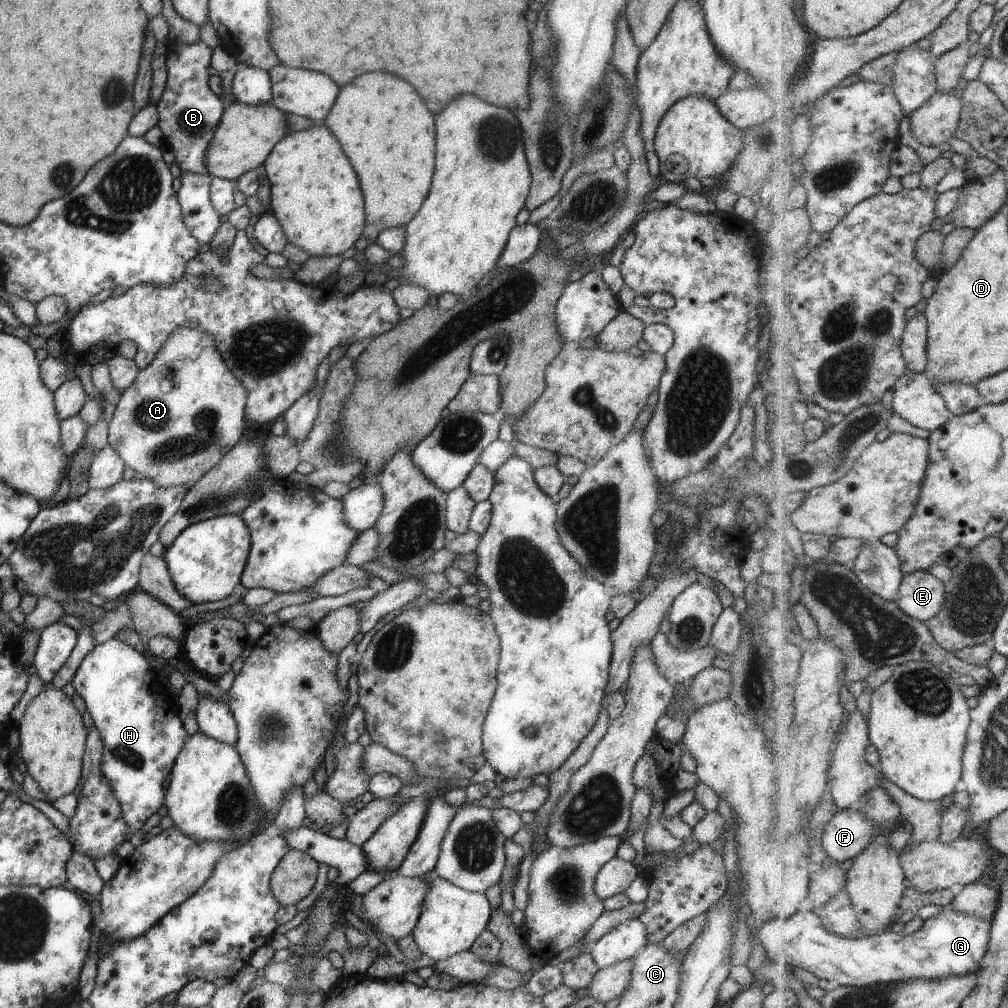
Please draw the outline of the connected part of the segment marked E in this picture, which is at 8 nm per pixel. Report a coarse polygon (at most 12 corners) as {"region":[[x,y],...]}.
{"region":[[904,576],[899,608],[928,623],[946,604],[945,583]]}

